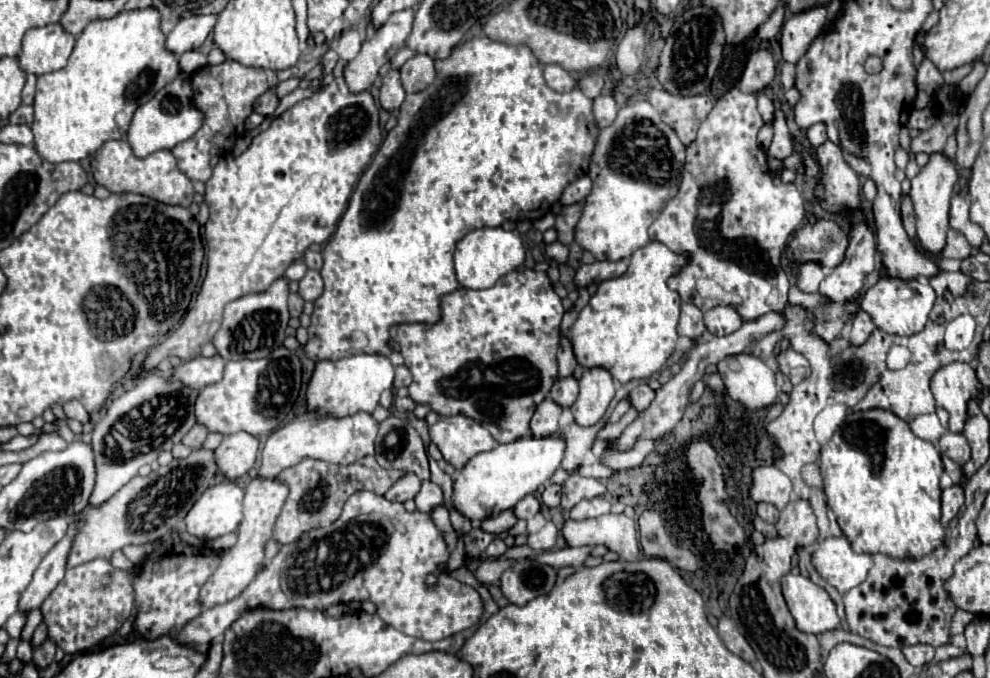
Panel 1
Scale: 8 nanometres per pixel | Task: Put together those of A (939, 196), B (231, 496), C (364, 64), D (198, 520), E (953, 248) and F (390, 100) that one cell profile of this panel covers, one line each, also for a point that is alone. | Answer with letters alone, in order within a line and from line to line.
A
B D
C
E
F

